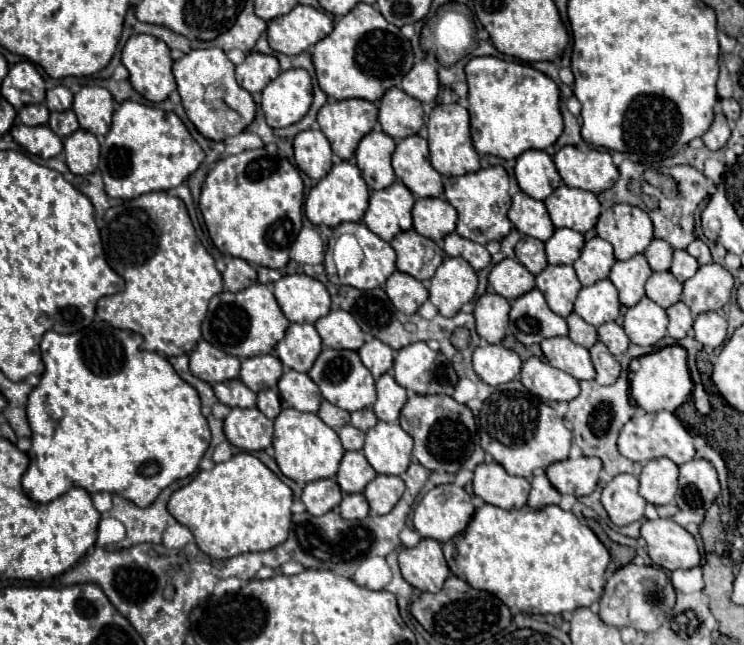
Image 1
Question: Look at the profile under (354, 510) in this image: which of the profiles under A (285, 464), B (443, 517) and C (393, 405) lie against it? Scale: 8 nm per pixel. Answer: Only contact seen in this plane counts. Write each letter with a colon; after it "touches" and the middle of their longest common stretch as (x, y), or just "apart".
A: apart
B: apart
C: apart

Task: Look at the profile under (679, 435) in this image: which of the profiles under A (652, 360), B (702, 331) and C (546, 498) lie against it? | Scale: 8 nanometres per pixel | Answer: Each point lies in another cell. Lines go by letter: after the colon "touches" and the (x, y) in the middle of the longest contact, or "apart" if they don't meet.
A: touches (659, 410)
B: apart
C: apart

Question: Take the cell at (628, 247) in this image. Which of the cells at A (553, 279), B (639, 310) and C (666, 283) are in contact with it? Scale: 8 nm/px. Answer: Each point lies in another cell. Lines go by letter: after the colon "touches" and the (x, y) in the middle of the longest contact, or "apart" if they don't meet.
A: apart
B: apart
C: apart

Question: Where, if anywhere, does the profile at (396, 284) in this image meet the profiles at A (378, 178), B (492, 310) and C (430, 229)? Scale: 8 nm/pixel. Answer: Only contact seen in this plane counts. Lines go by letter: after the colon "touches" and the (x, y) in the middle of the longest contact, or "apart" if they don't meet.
A: apart
B: apart
C: apart

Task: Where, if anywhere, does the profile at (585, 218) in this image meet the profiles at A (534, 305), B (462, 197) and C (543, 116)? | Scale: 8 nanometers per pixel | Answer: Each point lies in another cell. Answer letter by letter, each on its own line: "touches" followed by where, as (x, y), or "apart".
A: apart
B: apart
C: apart

